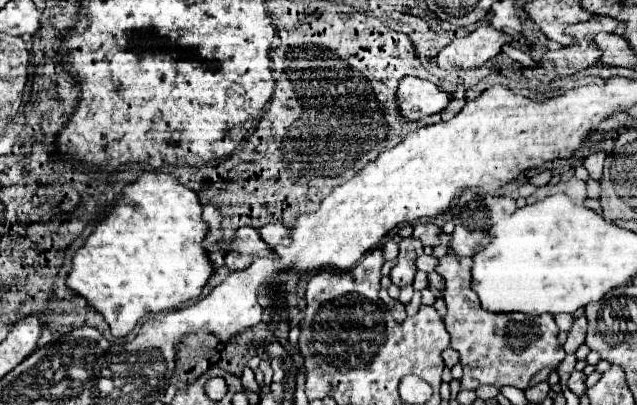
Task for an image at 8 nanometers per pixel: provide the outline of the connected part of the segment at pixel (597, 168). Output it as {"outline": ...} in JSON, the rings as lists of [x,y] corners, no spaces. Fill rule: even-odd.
{"outline":[[[600,151],[591,156],[587,156],[585,160],[583,160],[583,166],[587,168],[587,172],[589,172],[589,176],[593,178],[593,180],[599,180],[601,178],[601,170],[603,170],[603,160],[605,160],[607,154],[604,151]]]}

